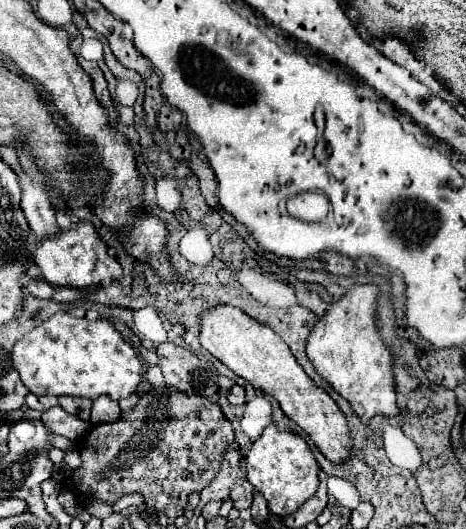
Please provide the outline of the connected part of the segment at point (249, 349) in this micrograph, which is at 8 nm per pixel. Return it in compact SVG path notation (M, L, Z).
M218 305L202 313L200 343L238 377L246 379L254 389L272 395L280 403L286 417L290 417L310 435L310 439L328 461L342 463L348 457L352 439L344 413L334 403L334 399L304 373L304 369L290 353L288 345L270 327L254 321L238 307Z

